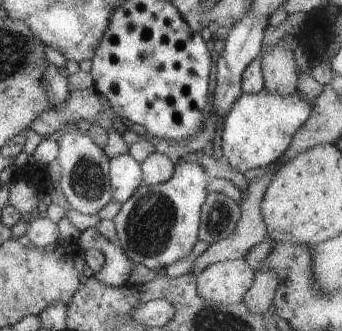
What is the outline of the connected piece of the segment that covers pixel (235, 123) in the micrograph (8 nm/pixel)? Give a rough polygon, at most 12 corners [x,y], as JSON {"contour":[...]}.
{"contour":[[242,93],[223,123],[222,162],[273,164],[312,103]]}

